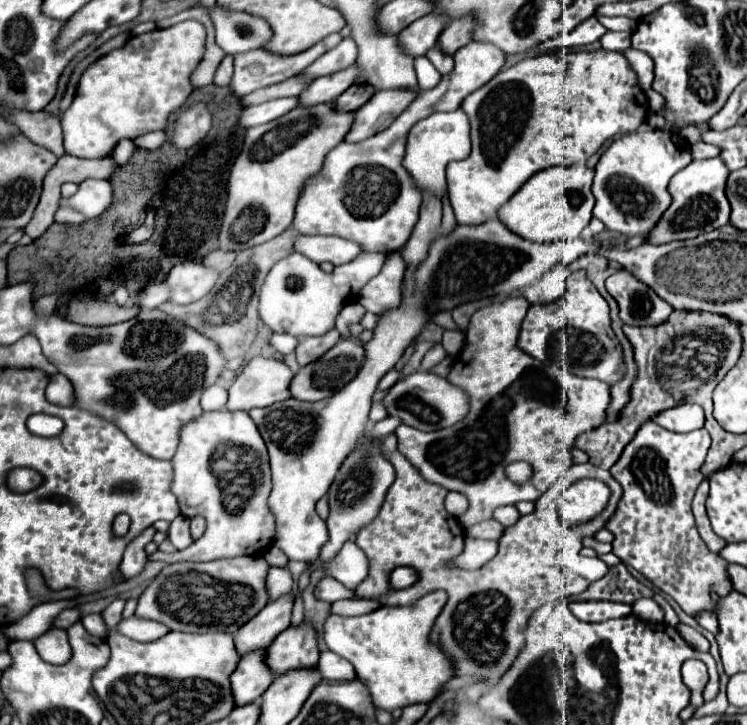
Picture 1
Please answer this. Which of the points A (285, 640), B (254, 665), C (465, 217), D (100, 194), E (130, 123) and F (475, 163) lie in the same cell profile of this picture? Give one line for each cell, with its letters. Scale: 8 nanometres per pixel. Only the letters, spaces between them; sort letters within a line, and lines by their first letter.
A
B
C F
D
E

